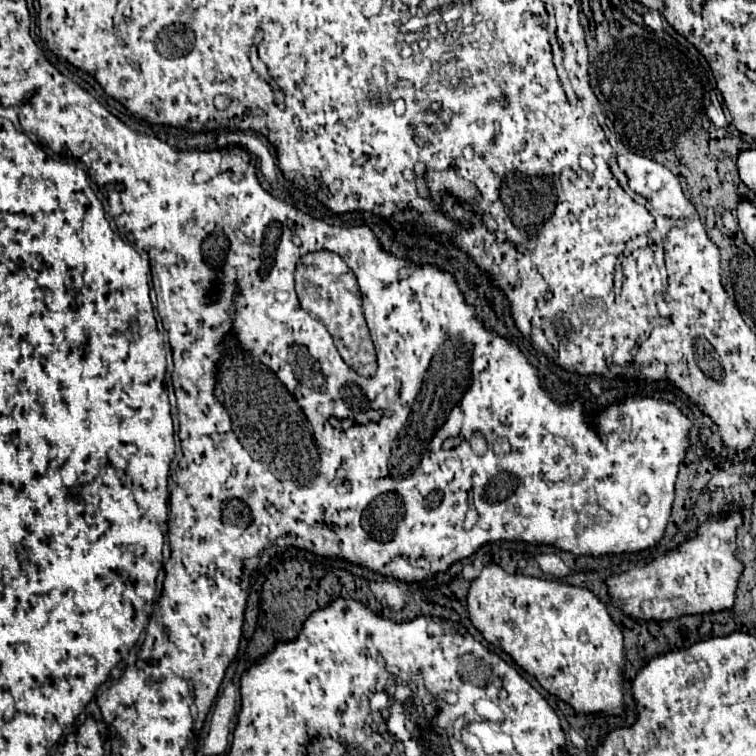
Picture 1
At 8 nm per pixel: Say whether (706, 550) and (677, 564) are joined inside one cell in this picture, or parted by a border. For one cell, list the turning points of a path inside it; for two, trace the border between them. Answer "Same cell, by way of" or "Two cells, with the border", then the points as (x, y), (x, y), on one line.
Same cell, by way of (693, 566)

